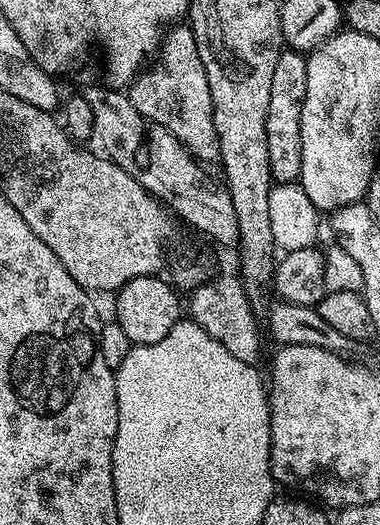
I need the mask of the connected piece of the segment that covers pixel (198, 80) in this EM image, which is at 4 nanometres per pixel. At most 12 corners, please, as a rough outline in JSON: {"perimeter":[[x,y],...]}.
{"perimeter":[[188,25],[127,95],[197,161],[220,159],[211,84]]}

